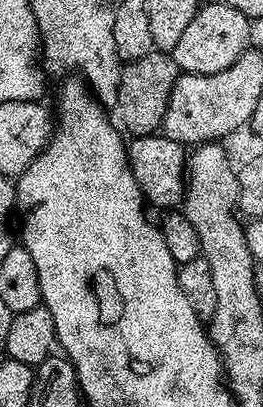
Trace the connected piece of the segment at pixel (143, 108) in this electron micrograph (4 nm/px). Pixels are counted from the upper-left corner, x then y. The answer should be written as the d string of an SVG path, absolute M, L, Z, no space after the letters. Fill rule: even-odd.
M153 49L146 53L146 57L138 57L138 61L124 63L120 69L118 101L114 108L115 114L120 114L119 126L132 137L157 134L163 128L166 105L170 105L170 93L174 89L176 78L181 74L180 66L166 51Z

